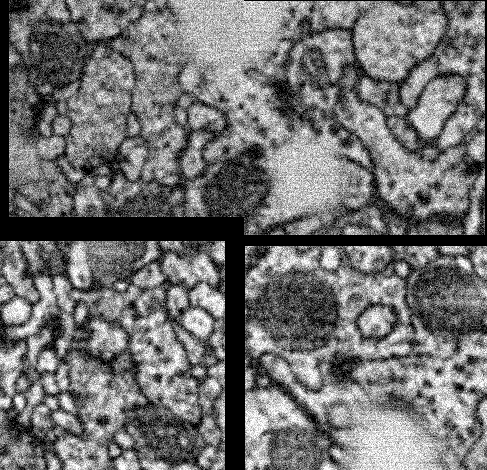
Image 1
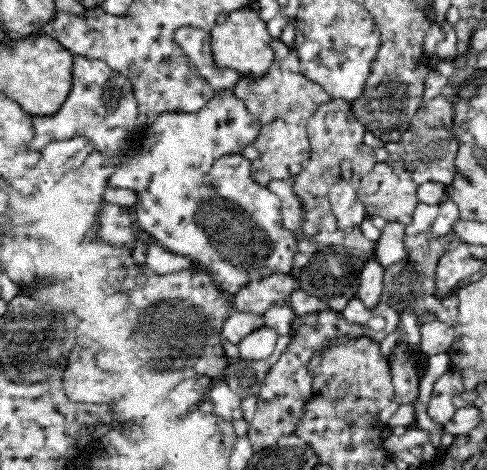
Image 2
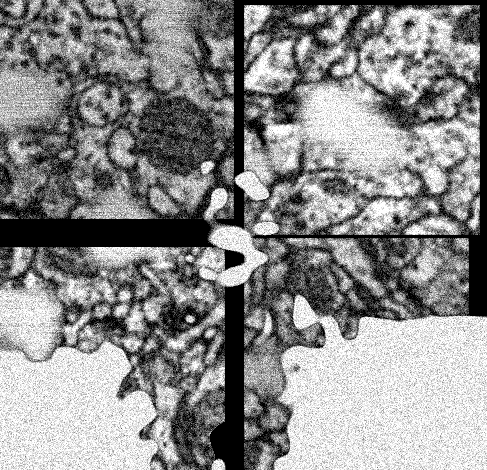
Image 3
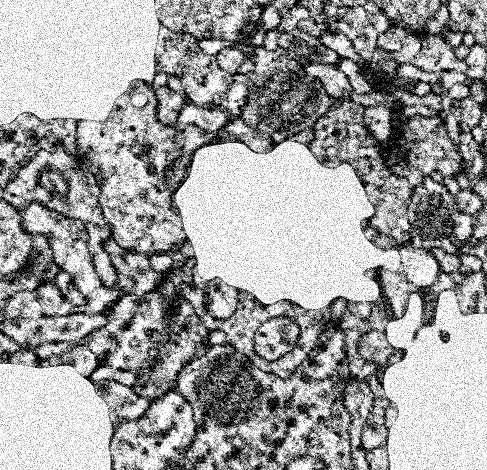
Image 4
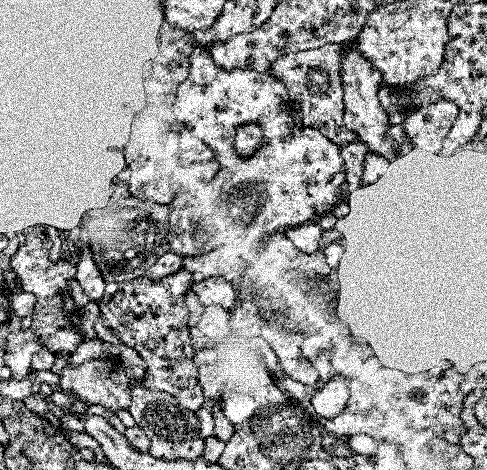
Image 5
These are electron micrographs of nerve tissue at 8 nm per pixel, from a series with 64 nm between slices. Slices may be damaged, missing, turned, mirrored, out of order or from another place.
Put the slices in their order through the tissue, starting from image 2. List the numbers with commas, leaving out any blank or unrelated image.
2, 1, 4, 5, 3

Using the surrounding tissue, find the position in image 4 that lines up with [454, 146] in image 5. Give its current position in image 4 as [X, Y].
[89, 324]

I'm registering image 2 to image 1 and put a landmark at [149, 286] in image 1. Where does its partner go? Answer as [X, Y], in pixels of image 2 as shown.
[303, 314]

